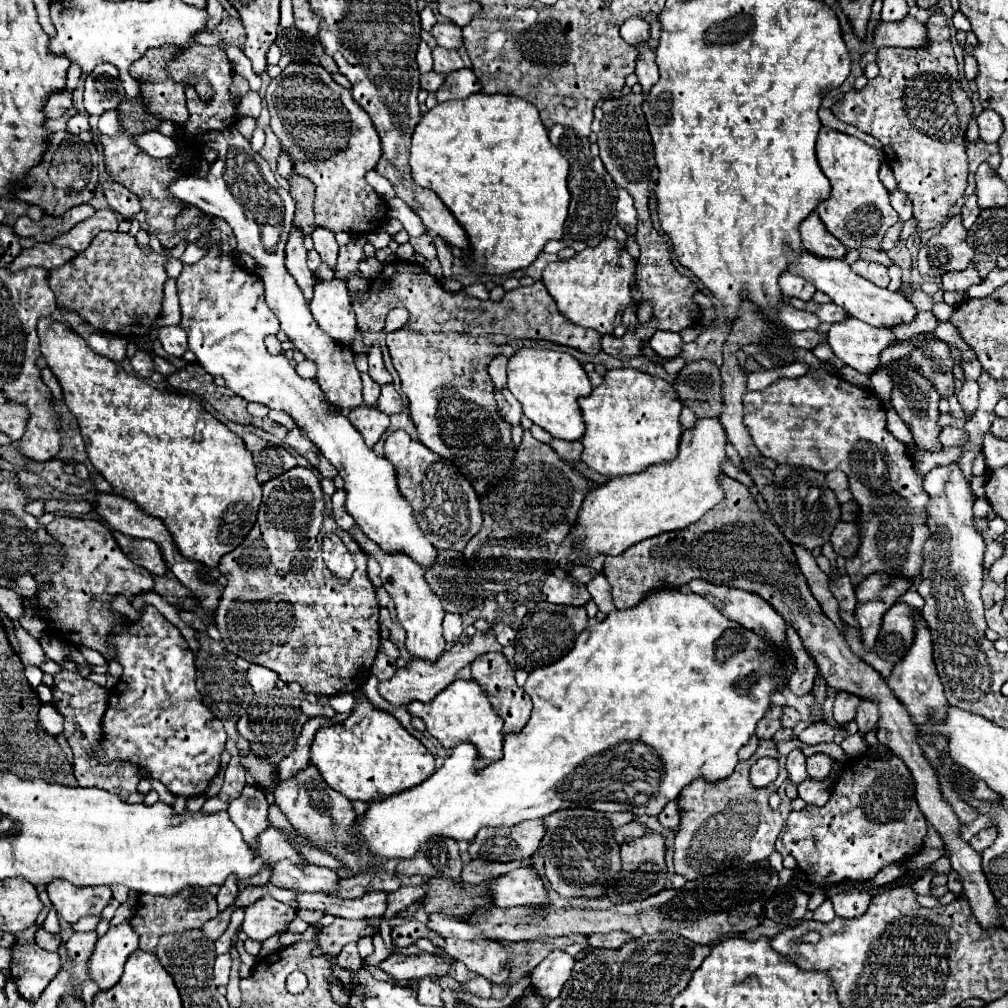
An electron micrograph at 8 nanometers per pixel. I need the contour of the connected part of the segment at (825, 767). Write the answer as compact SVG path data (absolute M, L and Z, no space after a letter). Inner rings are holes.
M814 754L806 760L806 772L810 780L824 780L828 778L830 770L834 766L834 760L826 754Z

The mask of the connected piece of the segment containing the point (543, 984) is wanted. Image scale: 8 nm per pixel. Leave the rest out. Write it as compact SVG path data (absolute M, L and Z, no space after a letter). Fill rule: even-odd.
M552 950L548 958L532 970L532 988L540 994L540 998L550 1002L560 994L562 984L570 978L574 962L576 960L564 950Z

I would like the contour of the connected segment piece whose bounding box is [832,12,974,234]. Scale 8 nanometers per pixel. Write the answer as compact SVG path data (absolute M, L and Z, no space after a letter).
M942 12L930 14L928 44L924 48L880 48L878 50L878 66L880 74L862 90L850 90L832 106L832 112L838 120L856 126L858 130L874 136L882 142L882 150L888 166L894 172L898 188L908 192L914 204L912 218L916 220L916 234L922 234L938 224L942 224L948 216L952 204L964 196L966 178L968 178L968 158L966 158L966 128L972 116L972 102L968 94L960 88L958 64L954 58L950 30L946 24L946 16Z

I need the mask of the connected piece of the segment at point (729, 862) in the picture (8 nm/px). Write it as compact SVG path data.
M760 740L758 750L746 760L738 762L734 774L716 784L706 784L704 780L694 780L678 796L680 810L680 830L674 842L674 872L686 880L696 880L698 874L708 876L712 872L722 872L740 862L760 862L774 852L776 838L784 826L780 812L770 810L768 796L780 788L786 774L780 774L766 788L754 788L750 784L750 766L764 758L776 756L770 748L770 740Z

